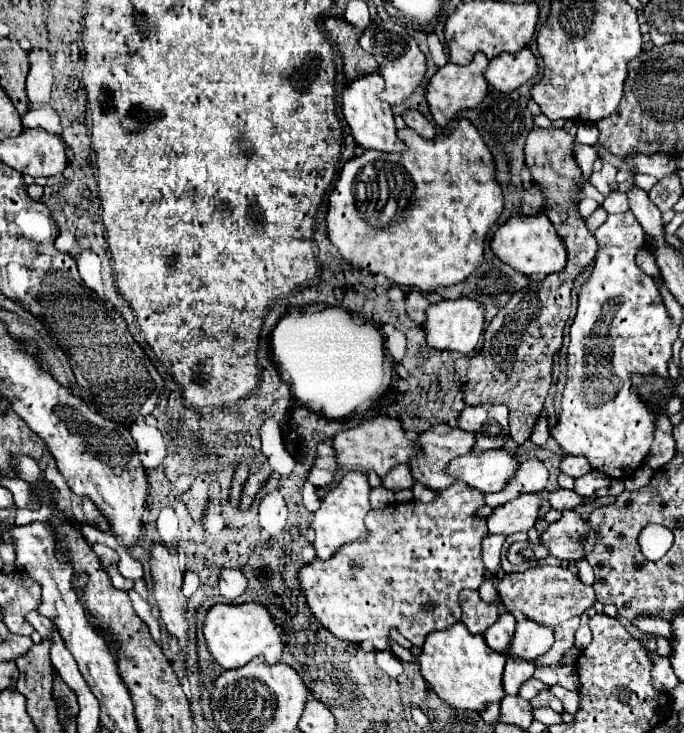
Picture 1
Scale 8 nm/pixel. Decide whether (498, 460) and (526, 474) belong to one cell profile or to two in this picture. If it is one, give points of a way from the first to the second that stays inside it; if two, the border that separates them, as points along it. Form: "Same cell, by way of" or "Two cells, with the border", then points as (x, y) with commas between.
Two cells, with the border (484, 494), (491, 494), (504, 488), (515, 476), (519, 463)

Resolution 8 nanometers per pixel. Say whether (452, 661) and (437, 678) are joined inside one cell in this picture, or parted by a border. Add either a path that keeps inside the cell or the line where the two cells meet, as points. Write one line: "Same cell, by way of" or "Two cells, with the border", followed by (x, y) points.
Same cell, by way of (444, 669)

